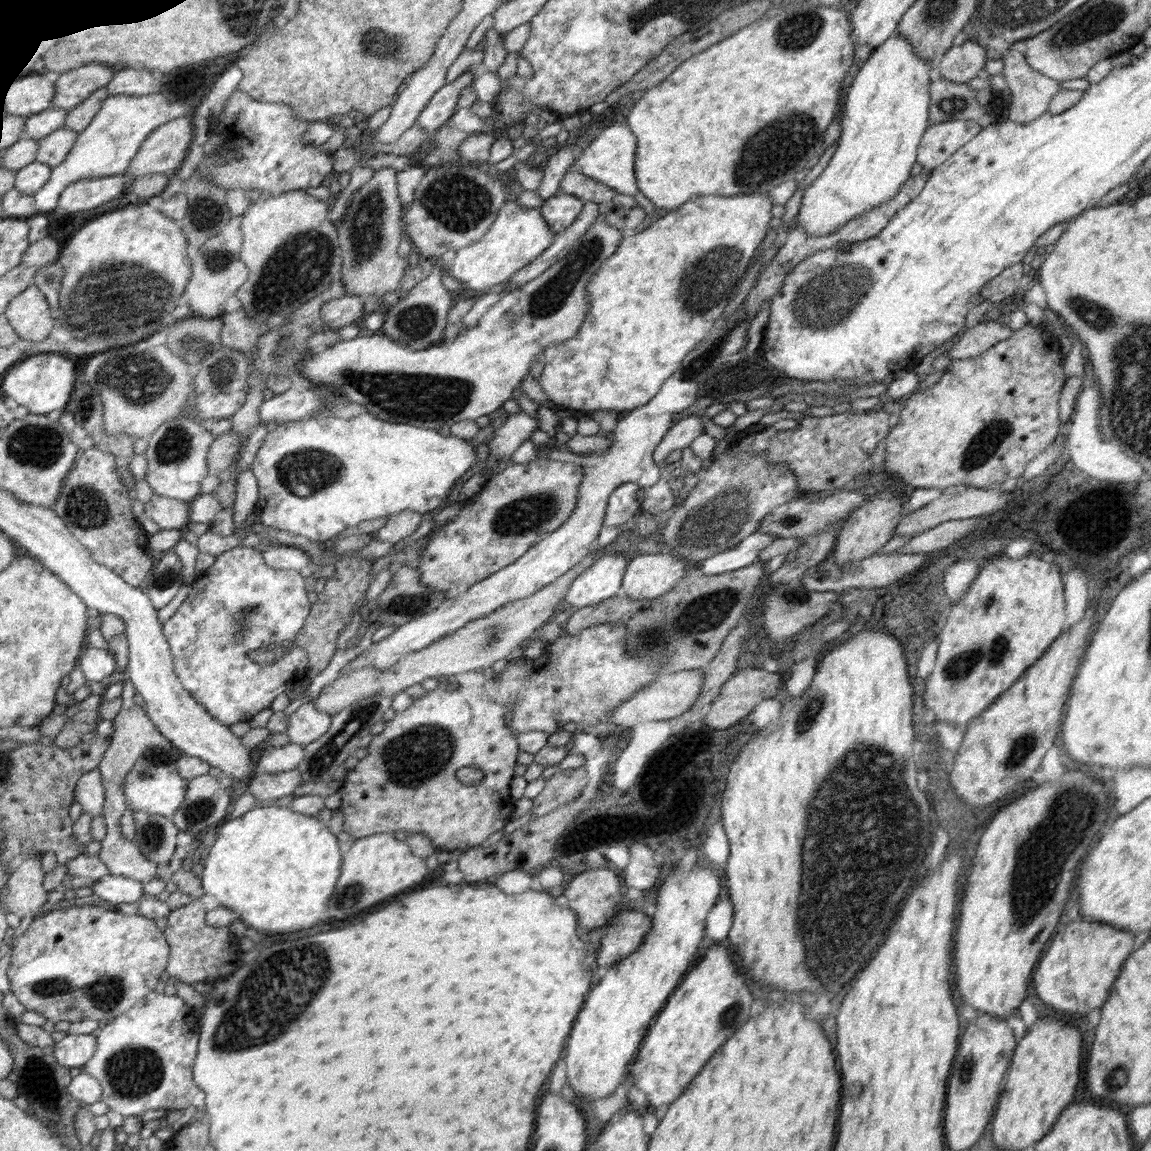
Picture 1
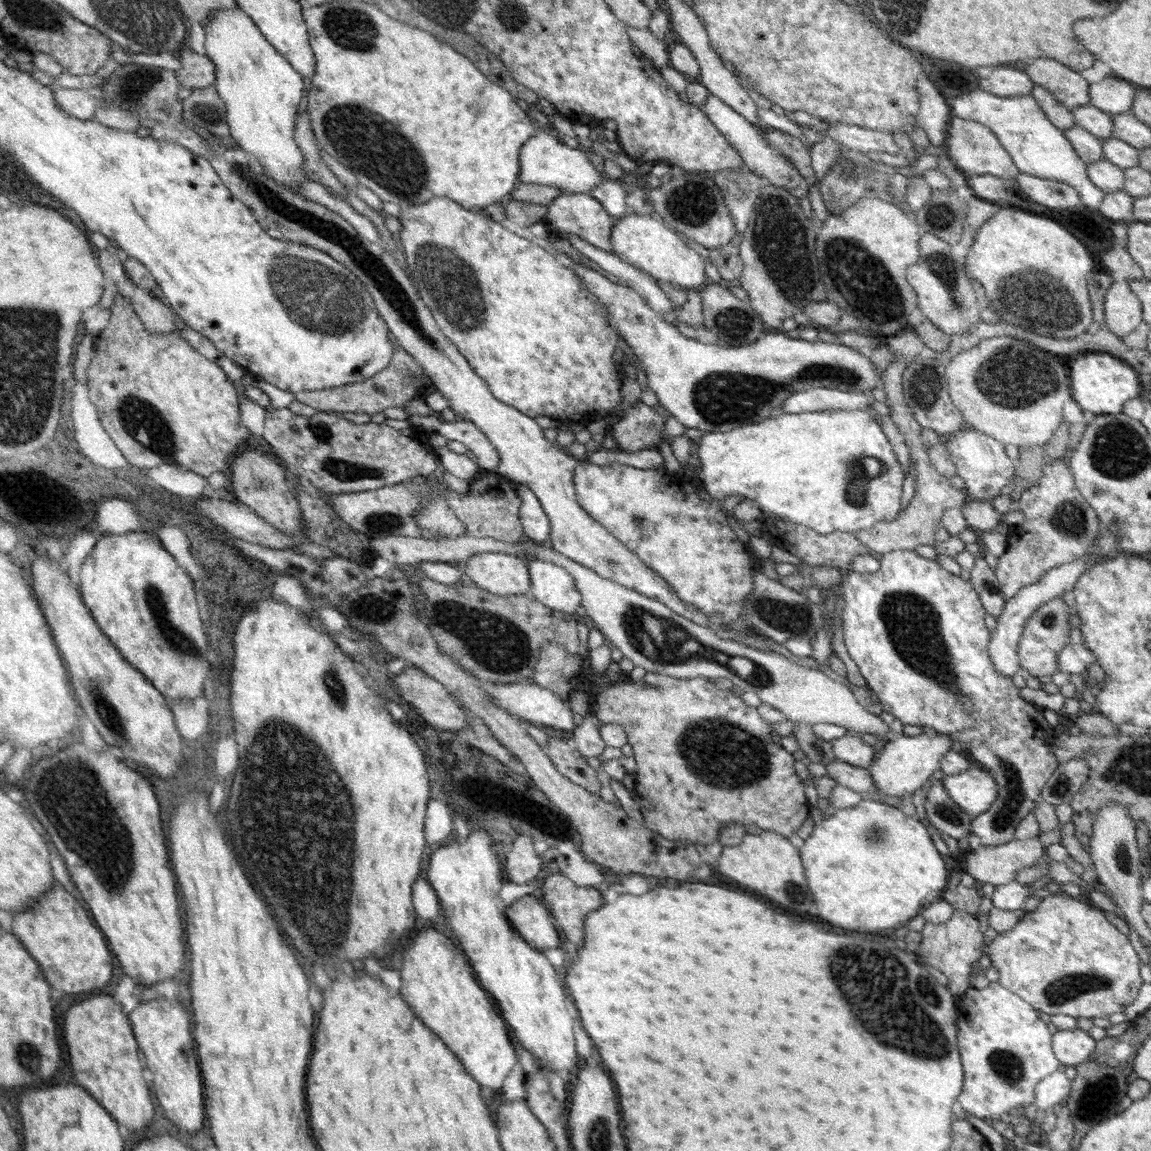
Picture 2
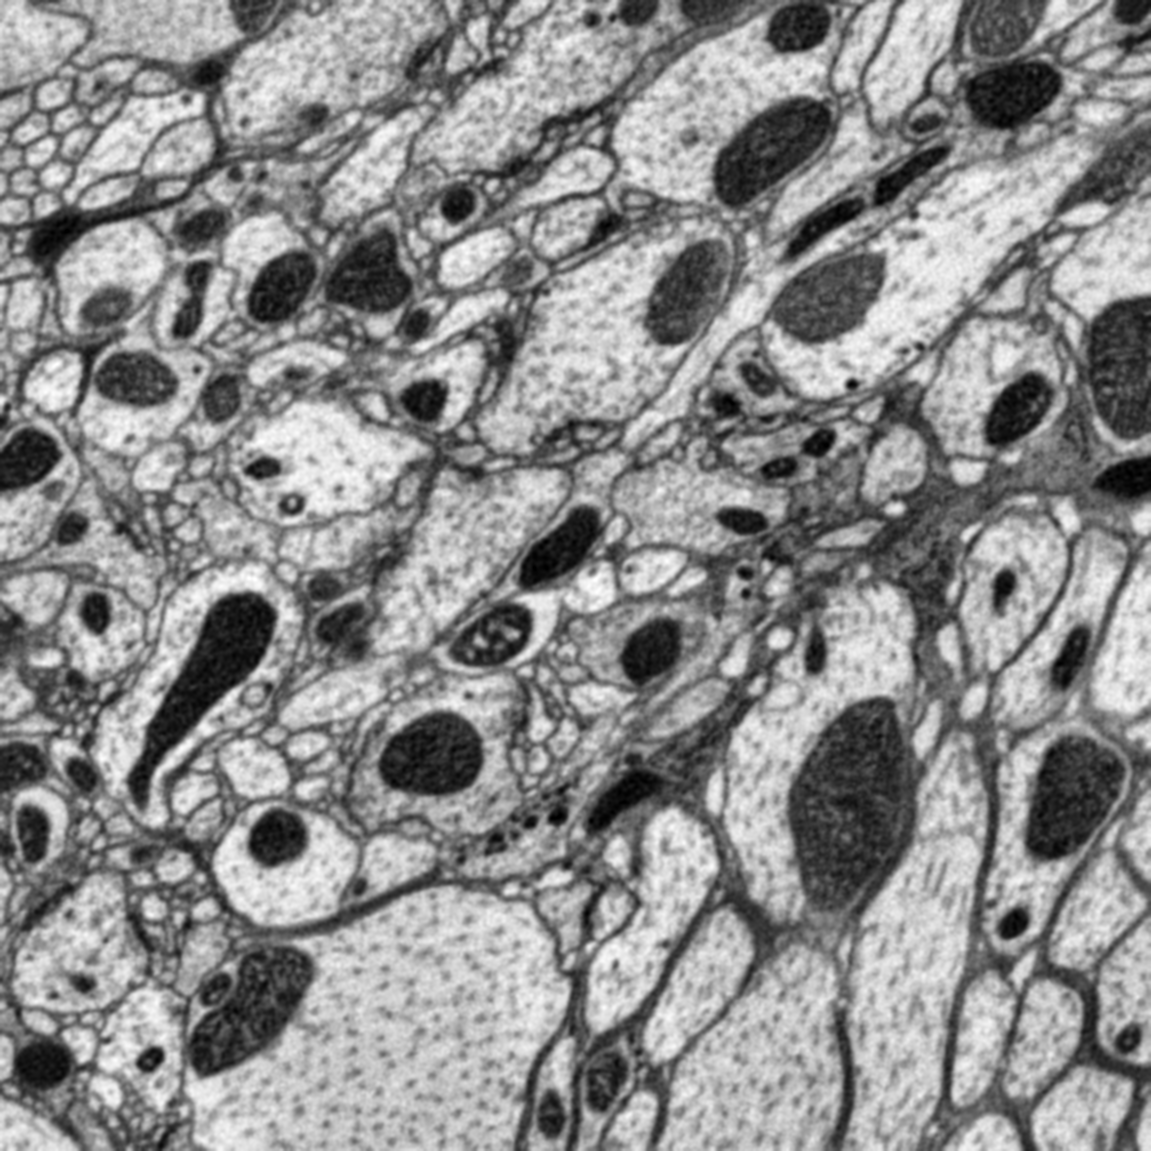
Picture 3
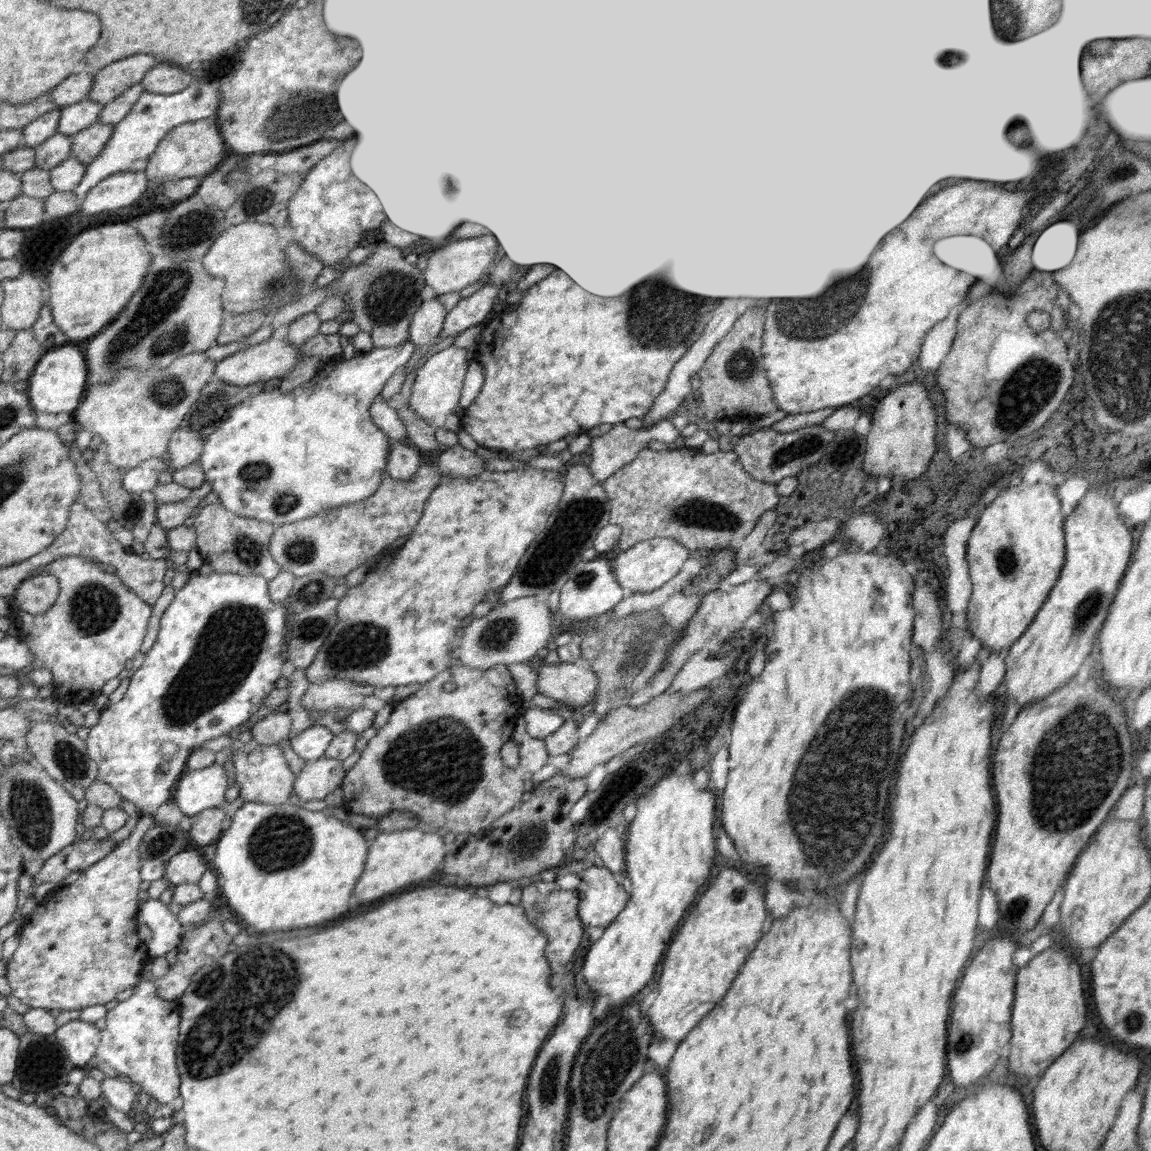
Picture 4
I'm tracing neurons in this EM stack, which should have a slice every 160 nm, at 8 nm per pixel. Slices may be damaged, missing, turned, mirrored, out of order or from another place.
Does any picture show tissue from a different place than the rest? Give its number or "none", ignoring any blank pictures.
none

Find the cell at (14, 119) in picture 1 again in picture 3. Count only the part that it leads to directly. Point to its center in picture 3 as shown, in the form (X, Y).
(36, 126)

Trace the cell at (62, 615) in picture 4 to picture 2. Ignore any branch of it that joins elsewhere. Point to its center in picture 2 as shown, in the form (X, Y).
(1045, 635)

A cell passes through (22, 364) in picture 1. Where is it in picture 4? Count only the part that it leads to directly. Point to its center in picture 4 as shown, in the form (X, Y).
(57, 385)

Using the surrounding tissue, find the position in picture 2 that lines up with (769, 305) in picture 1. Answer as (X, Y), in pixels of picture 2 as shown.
(381, 305)

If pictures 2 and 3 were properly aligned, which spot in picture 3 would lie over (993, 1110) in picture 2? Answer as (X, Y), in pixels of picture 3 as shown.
(157, 1110)

